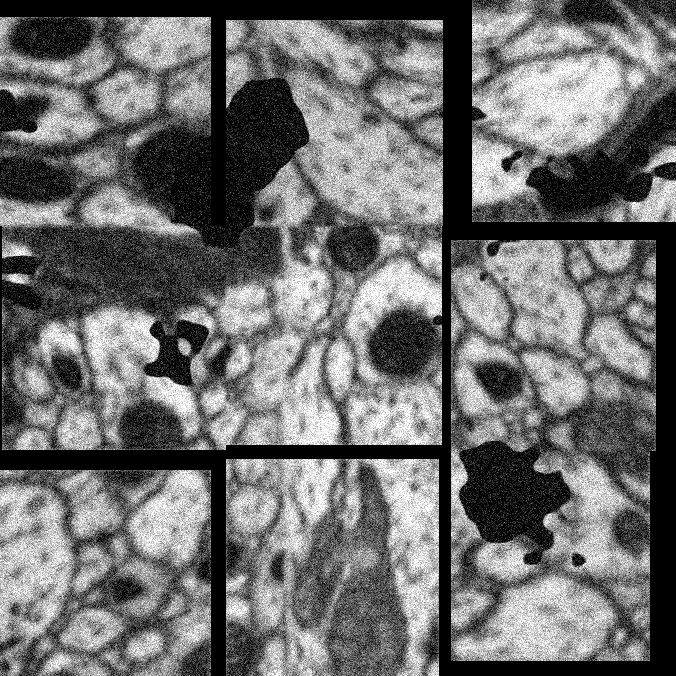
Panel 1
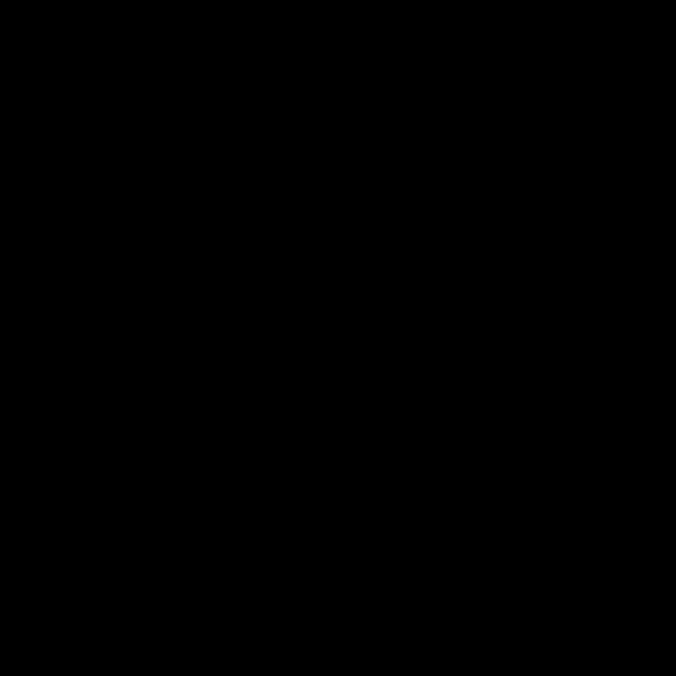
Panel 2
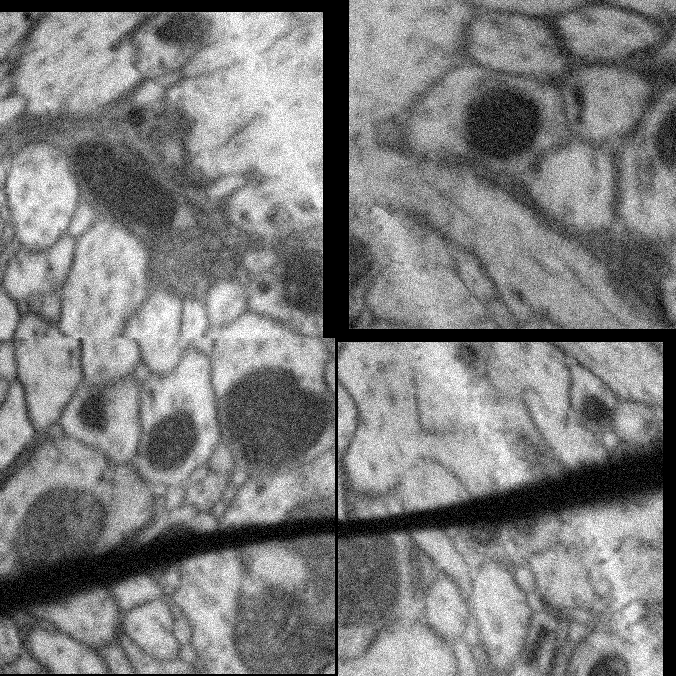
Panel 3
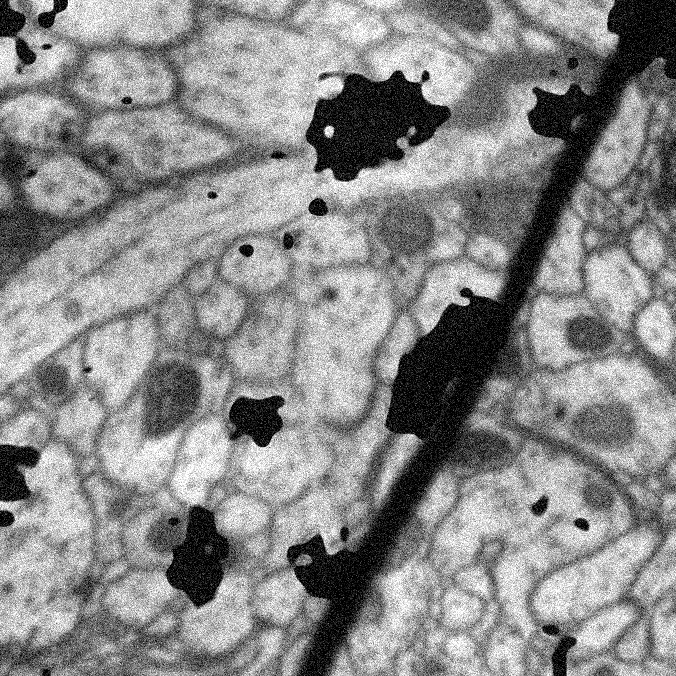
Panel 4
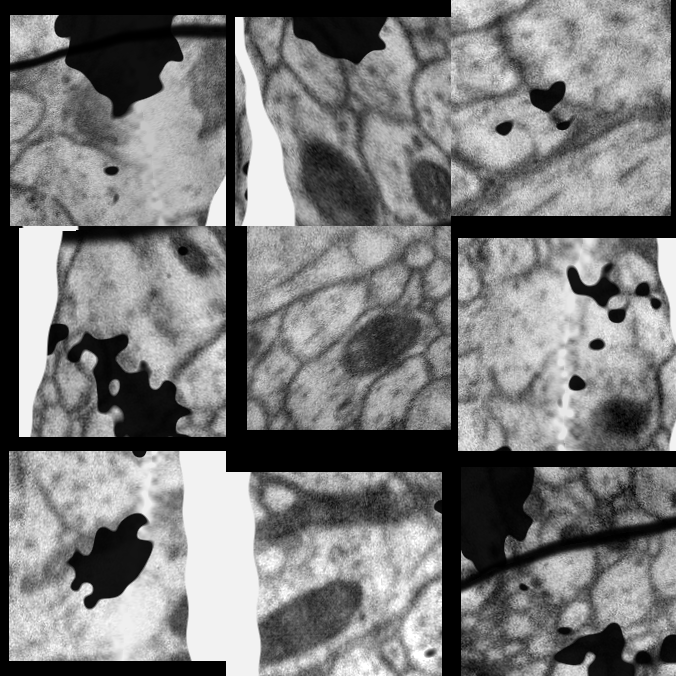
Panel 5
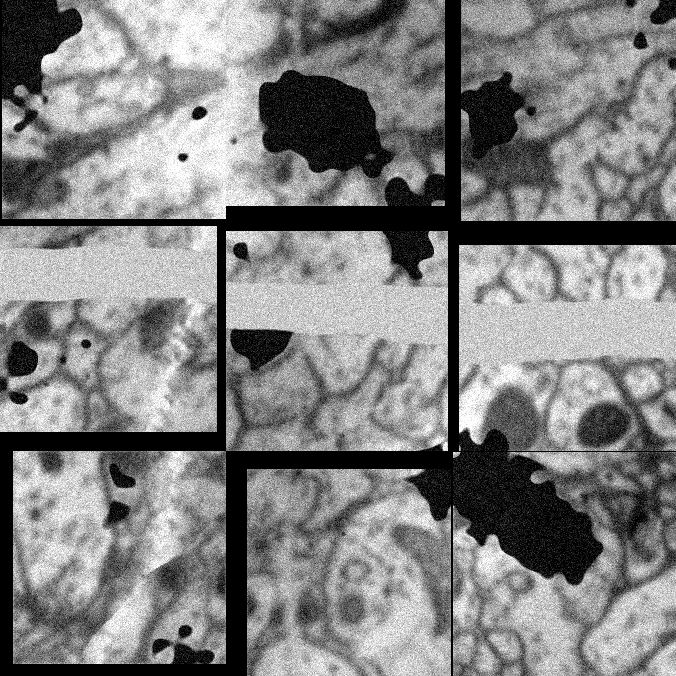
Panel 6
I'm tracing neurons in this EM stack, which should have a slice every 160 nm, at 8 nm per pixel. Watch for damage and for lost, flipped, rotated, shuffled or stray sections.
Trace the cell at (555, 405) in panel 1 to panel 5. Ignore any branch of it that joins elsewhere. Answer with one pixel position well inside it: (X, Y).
(416, 180)

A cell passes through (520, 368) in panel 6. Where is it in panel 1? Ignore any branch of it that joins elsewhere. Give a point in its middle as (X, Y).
(488, 377)

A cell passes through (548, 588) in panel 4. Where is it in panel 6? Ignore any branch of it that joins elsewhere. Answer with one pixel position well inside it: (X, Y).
(639, 619)

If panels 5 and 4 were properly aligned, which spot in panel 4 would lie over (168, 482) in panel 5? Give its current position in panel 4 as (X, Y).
(466, 35)

